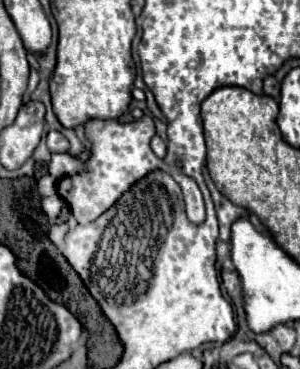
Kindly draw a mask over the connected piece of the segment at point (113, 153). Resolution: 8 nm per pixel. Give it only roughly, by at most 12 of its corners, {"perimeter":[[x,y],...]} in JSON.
{"perimeter":[[153,118],[89,120],[91,156],[57,194],[79,224],[97,220],[137,180],[163,170],[187,218],[205,220],[199,186],[149,148]]}

